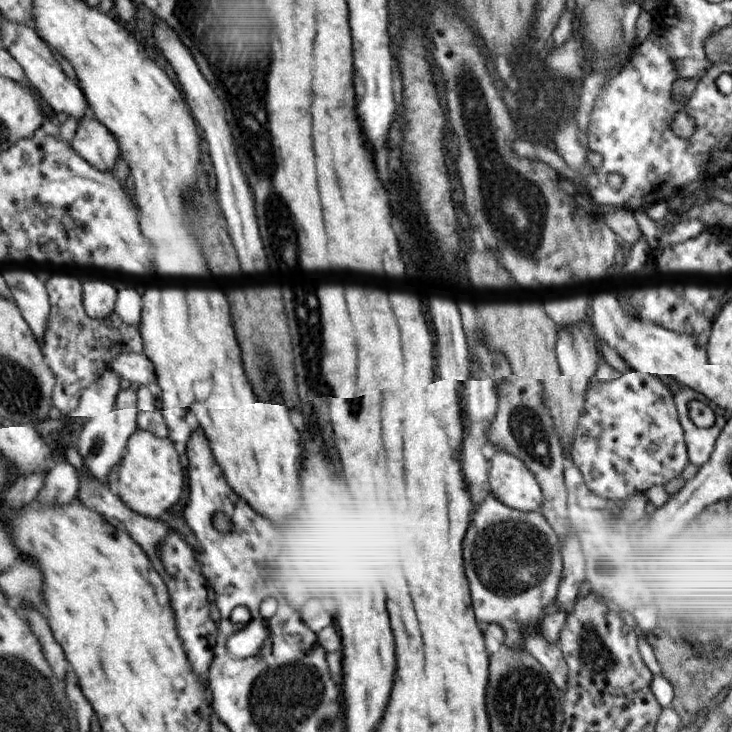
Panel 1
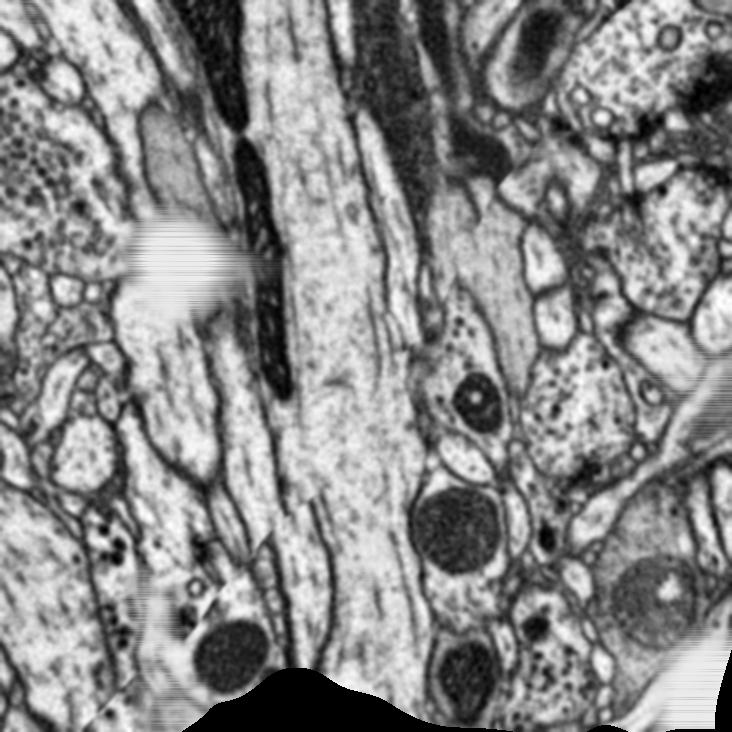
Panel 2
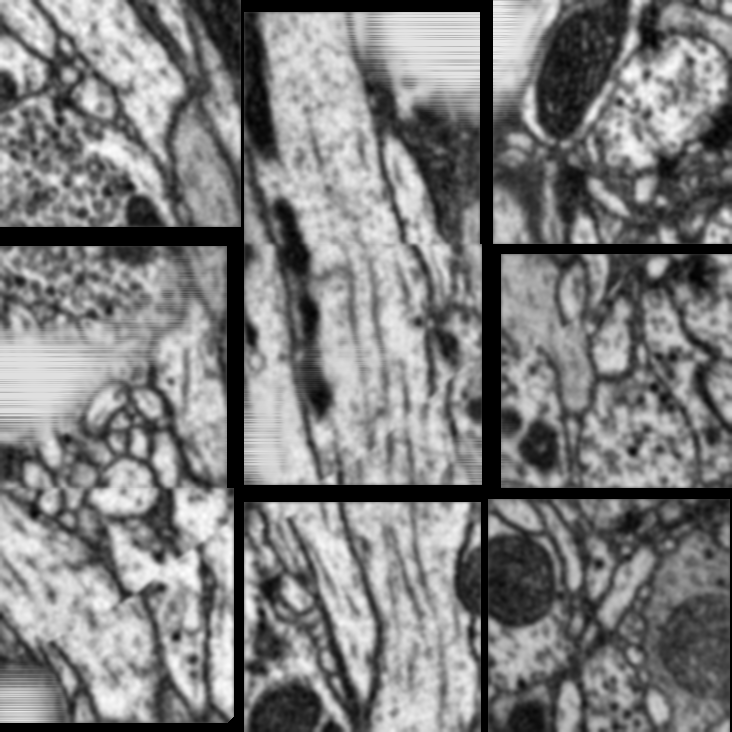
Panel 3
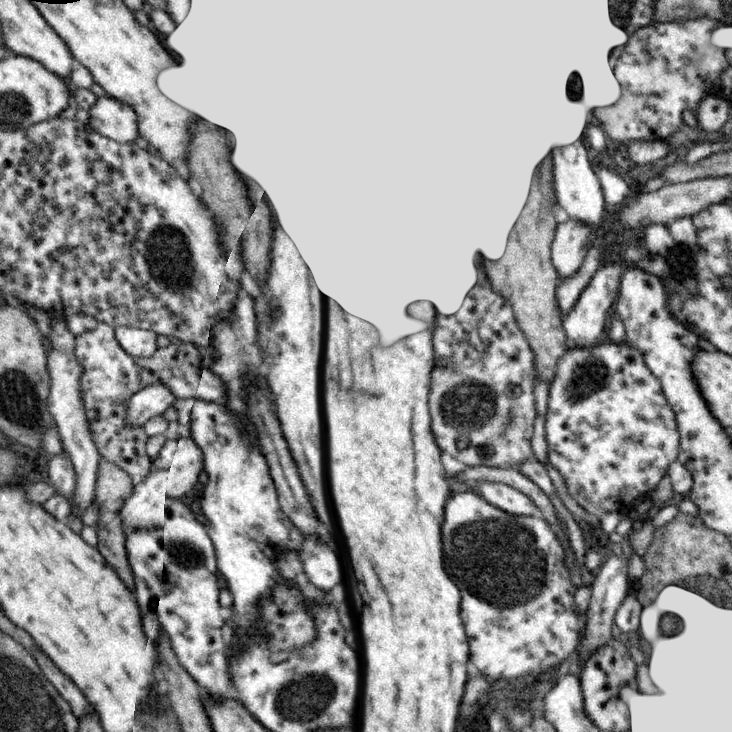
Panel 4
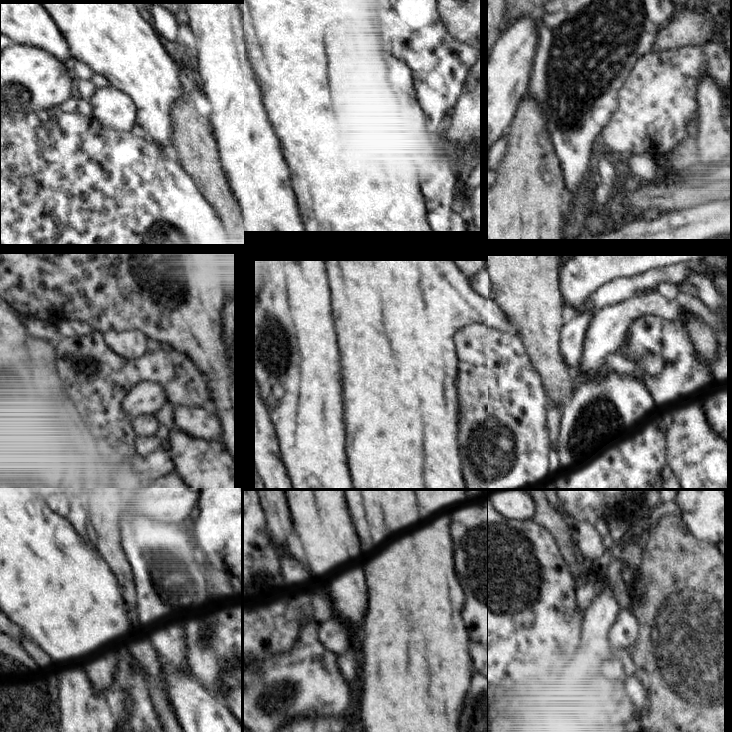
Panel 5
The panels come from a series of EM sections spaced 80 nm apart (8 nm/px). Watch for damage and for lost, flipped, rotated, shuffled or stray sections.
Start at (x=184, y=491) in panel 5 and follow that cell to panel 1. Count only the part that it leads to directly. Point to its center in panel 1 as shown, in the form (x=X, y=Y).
(x=152, y=477)

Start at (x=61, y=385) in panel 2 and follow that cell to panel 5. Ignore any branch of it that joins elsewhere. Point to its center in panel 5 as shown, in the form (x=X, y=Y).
(x=147, y=398)

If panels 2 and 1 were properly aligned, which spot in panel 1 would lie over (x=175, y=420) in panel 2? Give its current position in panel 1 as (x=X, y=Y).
(x=245, y=437)

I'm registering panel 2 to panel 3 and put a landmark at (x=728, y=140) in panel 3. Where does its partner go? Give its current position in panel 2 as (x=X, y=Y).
(x=705, y=98)

